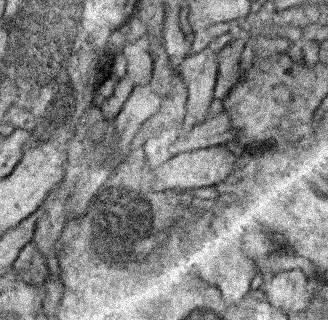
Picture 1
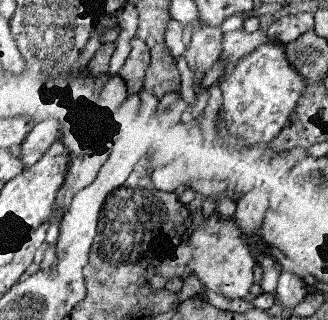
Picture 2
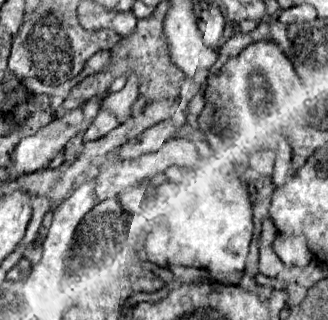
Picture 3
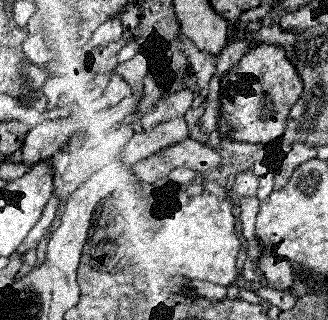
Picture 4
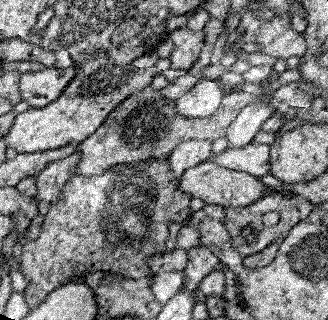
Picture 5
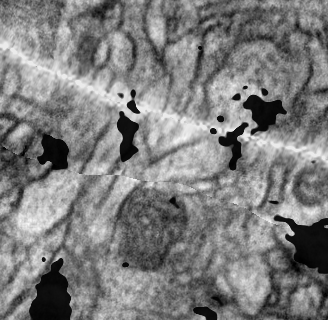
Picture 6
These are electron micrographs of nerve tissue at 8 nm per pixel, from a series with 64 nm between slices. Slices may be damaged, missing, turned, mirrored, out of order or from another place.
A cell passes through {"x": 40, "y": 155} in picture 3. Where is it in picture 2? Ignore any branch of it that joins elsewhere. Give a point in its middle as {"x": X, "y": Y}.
{"x": 43, "y": 136}

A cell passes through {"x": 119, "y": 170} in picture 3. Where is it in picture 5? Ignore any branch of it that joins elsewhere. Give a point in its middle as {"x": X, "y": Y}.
{"x": 254, "y": 160}

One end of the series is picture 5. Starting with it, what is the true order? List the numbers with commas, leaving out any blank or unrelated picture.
5, 1, 6, 2, 4, 3

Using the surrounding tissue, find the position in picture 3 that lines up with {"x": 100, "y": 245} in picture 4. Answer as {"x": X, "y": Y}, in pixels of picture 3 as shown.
{"x": 86, "y": 265}

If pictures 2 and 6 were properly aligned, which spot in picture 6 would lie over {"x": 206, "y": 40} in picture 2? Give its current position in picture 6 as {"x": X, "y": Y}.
{"x": 189, "y": 35}

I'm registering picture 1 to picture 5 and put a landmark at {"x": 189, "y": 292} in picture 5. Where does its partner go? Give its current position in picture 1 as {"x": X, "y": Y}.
{"x": 237, "y": 263}

